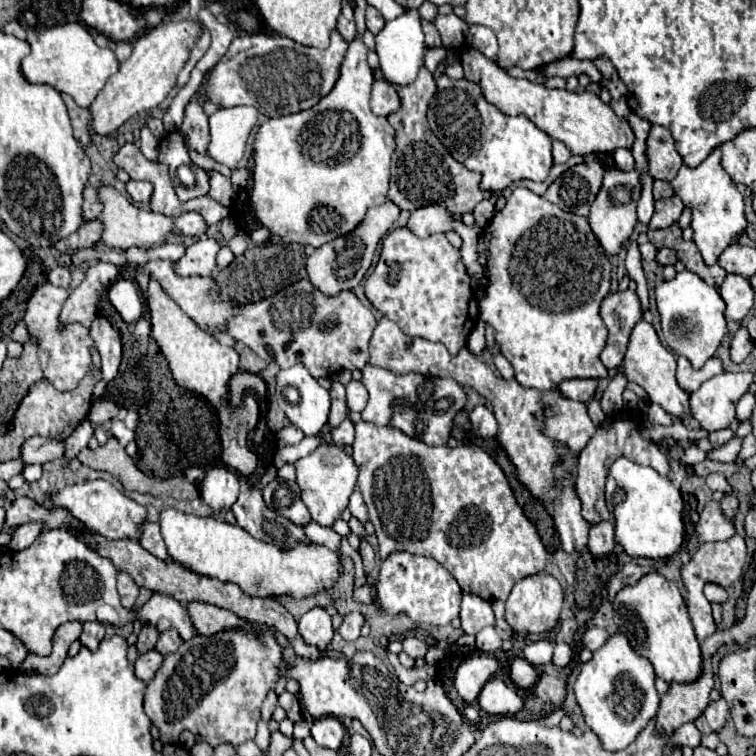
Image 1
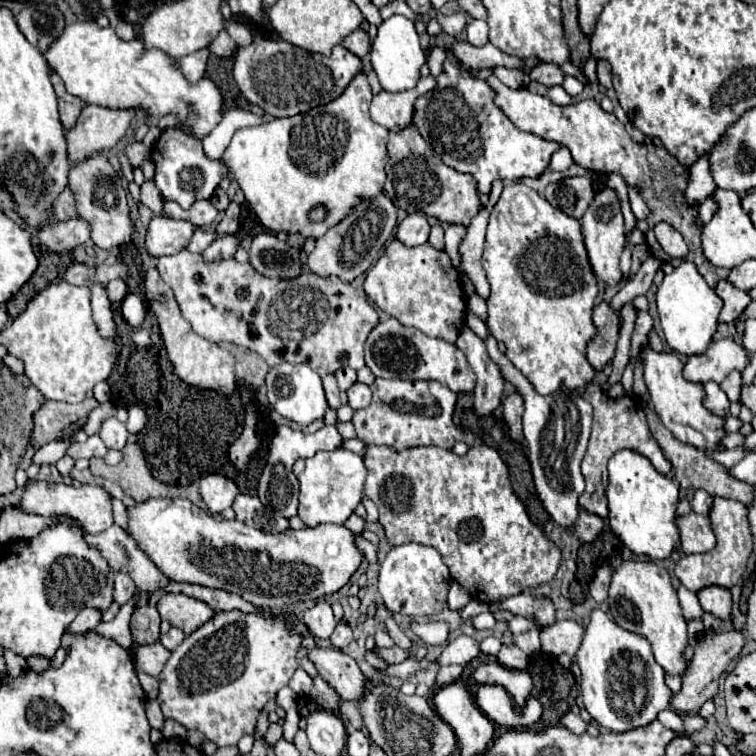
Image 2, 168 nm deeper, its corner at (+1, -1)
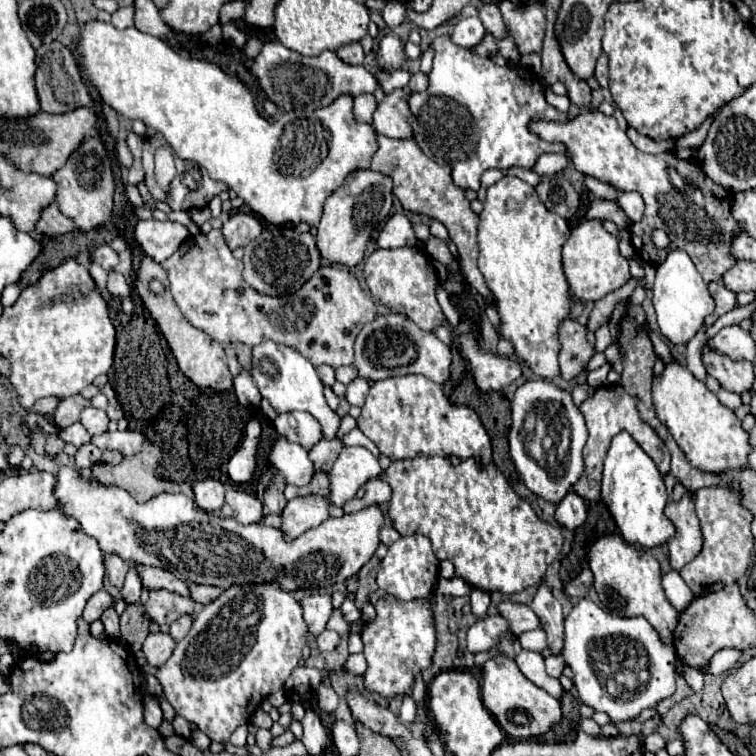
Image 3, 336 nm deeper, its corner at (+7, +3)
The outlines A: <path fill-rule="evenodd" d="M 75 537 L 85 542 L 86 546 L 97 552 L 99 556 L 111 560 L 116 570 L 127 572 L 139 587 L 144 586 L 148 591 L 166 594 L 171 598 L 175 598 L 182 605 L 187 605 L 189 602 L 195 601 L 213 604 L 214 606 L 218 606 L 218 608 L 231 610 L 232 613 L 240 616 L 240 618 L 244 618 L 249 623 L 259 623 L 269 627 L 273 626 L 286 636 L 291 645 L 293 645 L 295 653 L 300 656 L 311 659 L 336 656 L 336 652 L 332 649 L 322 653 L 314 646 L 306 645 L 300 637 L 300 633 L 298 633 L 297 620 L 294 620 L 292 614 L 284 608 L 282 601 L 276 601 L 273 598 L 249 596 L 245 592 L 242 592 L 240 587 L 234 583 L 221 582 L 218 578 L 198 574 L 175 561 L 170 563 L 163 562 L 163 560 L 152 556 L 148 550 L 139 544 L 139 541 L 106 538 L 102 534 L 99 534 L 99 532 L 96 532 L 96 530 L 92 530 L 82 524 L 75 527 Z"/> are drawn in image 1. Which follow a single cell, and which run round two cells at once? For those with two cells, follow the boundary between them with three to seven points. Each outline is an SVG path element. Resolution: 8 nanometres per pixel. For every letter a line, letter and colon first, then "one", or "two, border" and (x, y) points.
A: one

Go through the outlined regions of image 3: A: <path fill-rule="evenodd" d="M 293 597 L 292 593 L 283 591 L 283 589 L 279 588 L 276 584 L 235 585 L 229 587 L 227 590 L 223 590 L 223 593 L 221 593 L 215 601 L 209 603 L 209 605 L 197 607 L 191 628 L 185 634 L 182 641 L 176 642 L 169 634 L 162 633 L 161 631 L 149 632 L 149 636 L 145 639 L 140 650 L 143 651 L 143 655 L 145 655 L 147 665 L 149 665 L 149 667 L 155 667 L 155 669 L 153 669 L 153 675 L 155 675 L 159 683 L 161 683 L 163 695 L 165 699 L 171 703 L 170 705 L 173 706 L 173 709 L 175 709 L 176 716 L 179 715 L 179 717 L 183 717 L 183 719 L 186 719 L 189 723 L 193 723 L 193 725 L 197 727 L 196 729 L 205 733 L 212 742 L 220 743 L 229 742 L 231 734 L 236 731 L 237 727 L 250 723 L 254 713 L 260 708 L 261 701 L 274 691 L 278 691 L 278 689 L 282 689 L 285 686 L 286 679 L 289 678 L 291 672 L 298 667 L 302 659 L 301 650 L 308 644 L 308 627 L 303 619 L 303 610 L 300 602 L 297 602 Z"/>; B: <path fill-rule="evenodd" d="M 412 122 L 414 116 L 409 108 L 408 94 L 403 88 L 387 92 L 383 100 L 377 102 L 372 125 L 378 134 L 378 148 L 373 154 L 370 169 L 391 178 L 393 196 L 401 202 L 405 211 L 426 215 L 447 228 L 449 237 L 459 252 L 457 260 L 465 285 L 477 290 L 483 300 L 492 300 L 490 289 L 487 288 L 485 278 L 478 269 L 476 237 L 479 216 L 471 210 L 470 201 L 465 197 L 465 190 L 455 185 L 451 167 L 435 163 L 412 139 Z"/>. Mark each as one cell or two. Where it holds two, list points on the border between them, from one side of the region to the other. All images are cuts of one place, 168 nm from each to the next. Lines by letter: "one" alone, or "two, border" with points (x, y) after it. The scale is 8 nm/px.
A: two, border (176, 642), (172, 653), (164, 663), (155, 667)
B: two, border (378, 135), (385, 134), (392, 138), (407, 137), (411, 139)

